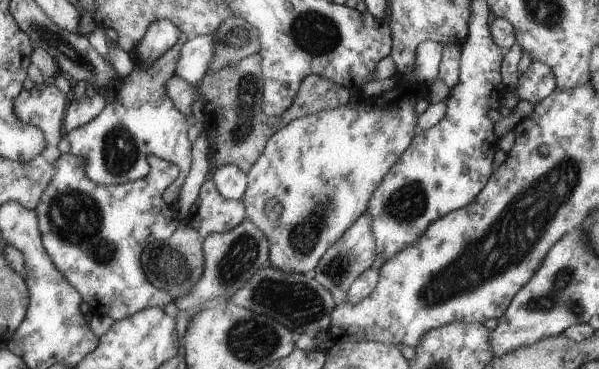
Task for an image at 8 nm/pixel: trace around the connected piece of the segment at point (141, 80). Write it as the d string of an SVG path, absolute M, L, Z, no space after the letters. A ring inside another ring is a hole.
M181 37L174 47L160 55L152 65L135 62L134 71L124 78L116 78L103 91L108 105L95 119L66 135L70 143L69 154L82 157L88 179L100 185L120 185L151 174L151 157L158 157L179 168L178 178L163 194L167 204L172 204L178 195L188 169L192 165L192 145L188 141L186 117L178 111L166 92L166 83L175 76L176 61L180 49L187 41Z

